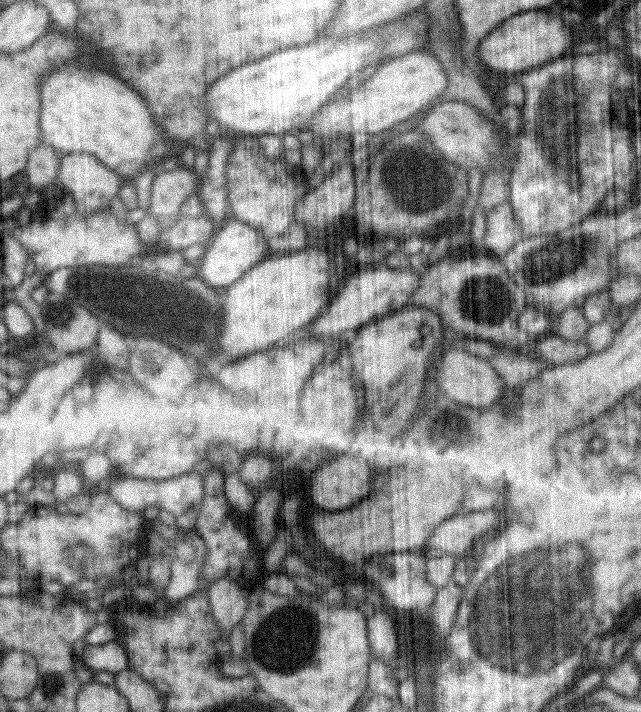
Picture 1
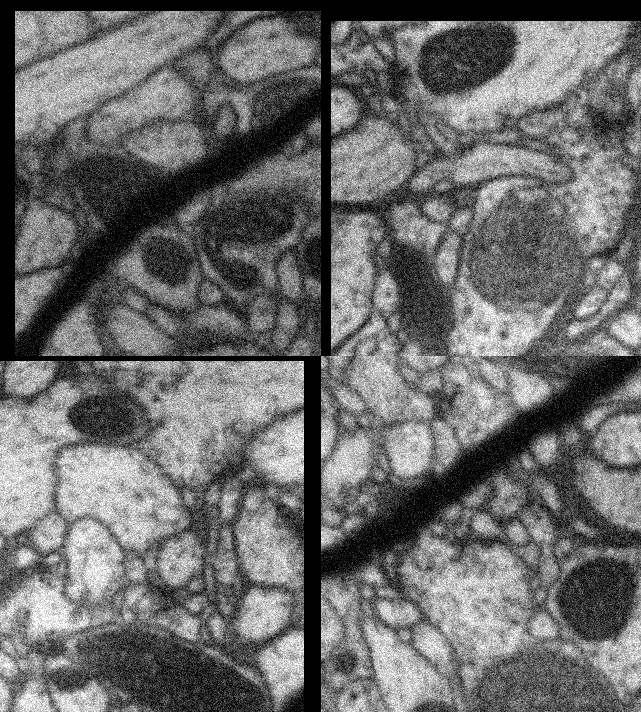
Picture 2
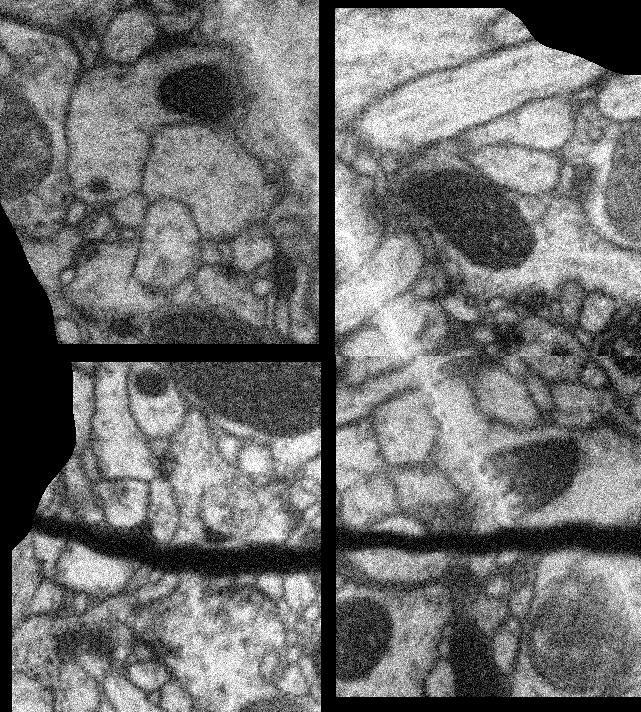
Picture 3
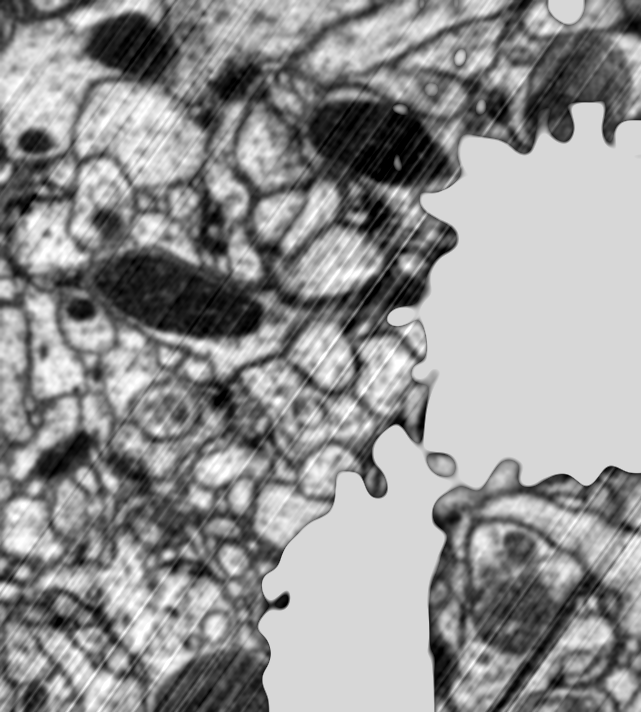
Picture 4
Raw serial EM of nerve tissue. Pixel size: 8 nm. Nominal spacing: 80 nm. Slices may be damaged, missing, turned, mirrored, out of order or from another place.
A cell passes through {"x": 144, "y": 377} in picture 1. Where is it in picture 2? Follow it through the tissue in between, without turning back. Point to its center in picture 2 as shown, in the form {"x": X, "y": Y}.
{"x": 531, "y": 395}

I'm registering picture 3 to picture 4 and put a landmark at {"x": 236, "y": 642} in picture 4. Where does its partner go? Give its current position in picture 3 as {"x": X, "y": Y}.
{"x": 290, "y": 683}

